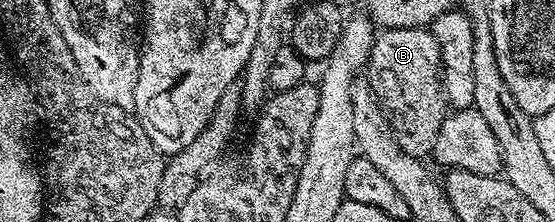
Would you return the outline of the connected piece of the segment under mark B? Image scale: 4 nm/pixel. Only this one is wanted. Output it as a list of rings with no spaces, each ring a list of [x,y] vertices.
[[[389,27],[377,34],[366,68],[366,82],[376,96],[376,102],[390,116],[392,134],[400,148],[415,159],[423,160],[431,156],[434,140],[438,138],[438,129],[446,114],[446,100],[442,90],[442,72],[438,41],[428,27]]]

